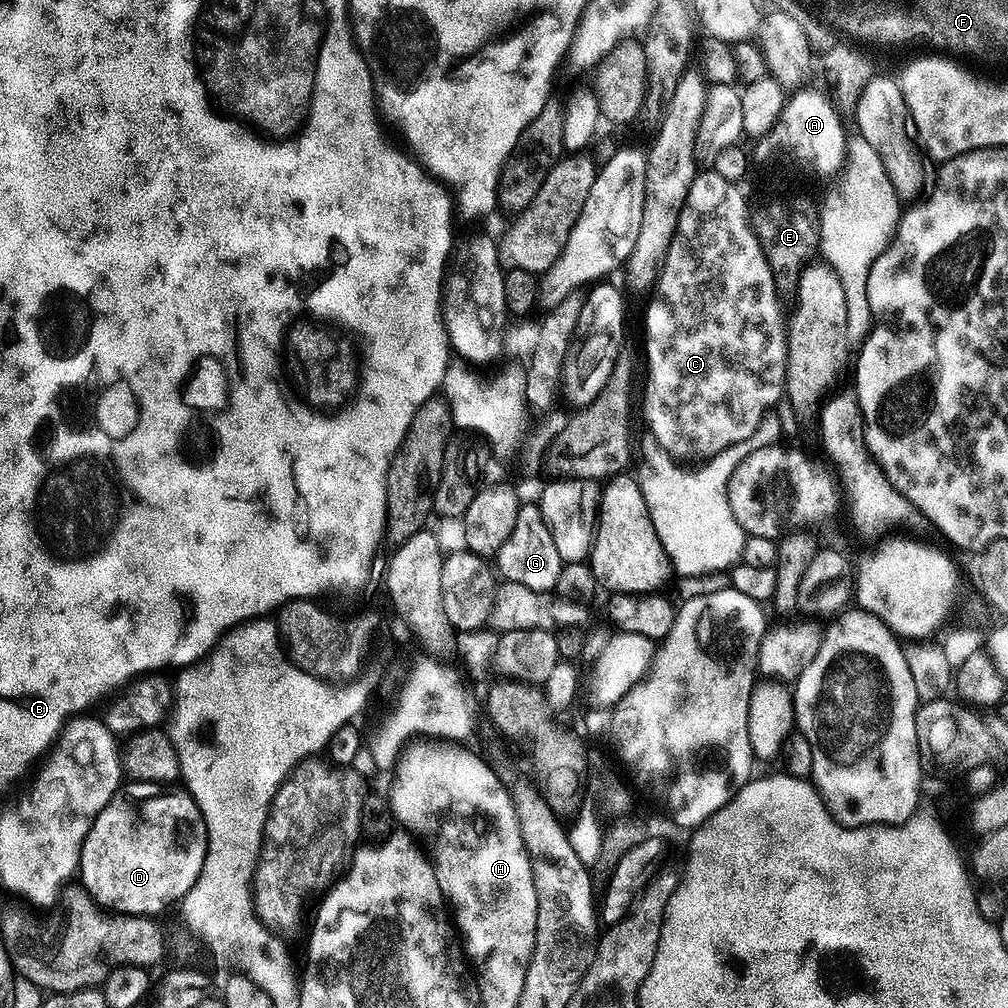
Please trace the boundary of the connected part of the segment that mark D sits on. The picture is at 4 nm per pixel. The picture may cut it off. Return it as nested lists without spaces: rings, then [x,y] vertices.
[[[152,800],[144,808],[144,828],[136,812],[124,812],[120,802],[108,804],[94,818],[80,851],[78,880],[90,898],[99,907],[125,916],[155,917],[156,912],[175,905],[194,886],[202,870],[202,862],[208,853],[208,835],[198,806],[188,802],[167,804],[166,801]]]

